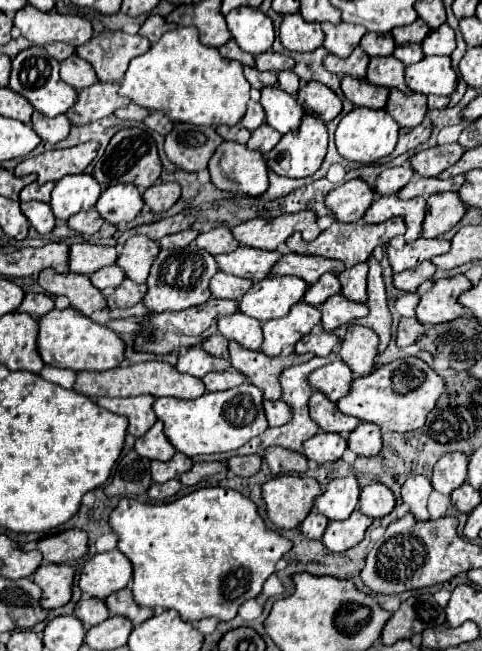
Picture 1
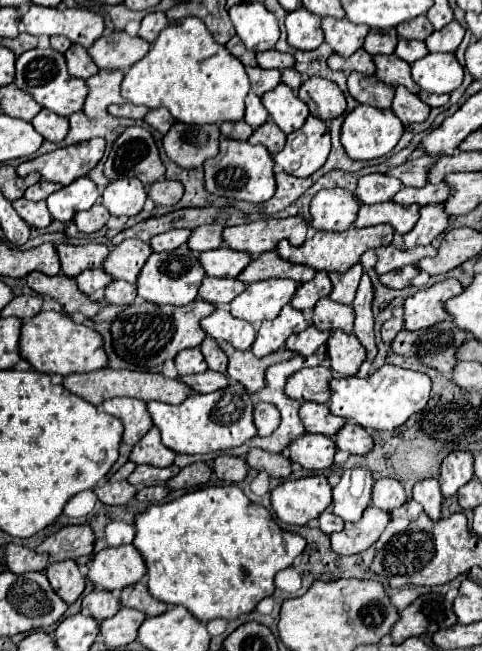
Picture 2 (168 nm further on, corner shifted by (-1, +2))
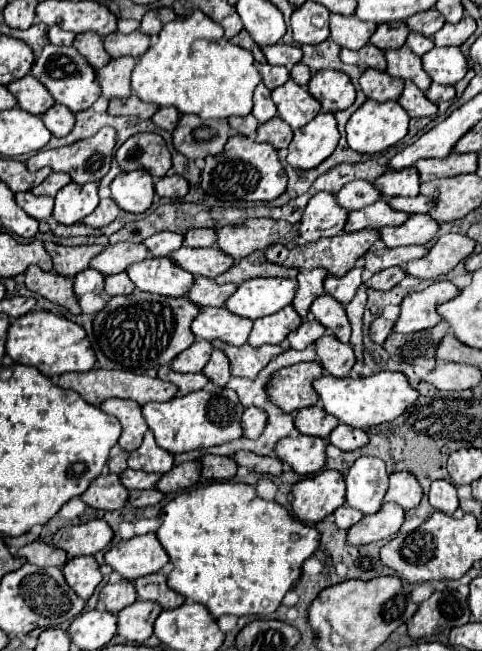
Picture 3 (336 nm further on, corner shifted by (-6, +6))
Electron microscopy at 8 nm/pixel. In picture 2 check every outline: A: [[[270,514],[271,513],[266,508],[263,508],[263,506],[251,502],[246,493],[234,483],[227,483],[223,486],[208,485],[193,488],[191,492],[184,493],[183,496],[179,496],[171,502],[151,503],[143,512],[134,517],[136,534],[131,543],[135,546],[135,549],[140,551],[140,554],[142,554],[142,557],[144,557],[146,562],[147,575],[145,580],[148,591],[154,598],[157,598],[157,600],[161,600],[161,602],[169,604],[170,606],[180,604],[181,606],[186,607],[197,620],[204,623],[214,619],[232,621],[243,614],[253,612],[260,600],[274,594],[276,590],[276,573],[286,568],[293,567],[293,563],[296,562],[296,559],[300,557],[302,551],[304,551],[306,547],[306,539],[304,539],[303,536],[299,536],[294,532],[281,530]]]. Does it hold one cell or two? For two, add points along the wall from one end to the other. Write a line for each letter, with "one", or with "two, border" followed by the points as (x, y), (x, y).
A: one

